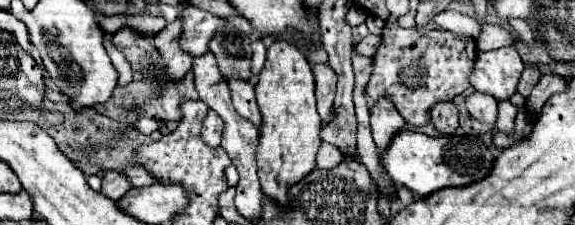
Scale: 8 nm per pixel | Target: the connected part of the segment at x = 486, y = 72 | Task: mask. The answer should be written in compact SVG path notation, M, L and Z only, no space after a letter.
M498 48L476 52L474 72L468 78L478 92L488 92L496 100L508 100L516 92L516 84L524 70L524 62L516 48Z

